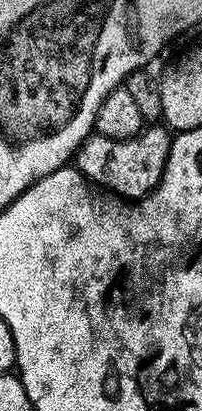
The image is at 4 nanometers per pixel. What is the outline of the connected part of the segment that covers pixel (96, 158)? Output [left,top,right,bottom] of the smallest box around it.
[72,125,171,201]

